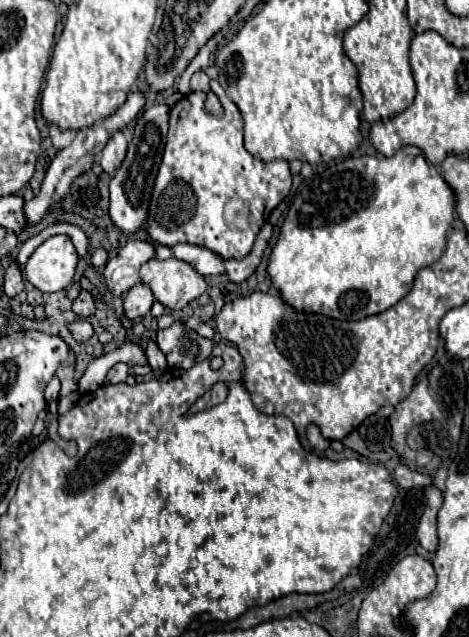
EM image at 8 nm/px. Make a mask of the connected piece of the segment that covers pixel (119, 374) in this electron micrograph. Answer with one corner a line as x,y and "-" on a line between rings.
115,364
109,374
107,374
107,382
109,384
119,384
119,382
125,382
125,378
129,376
129,366
127,364

